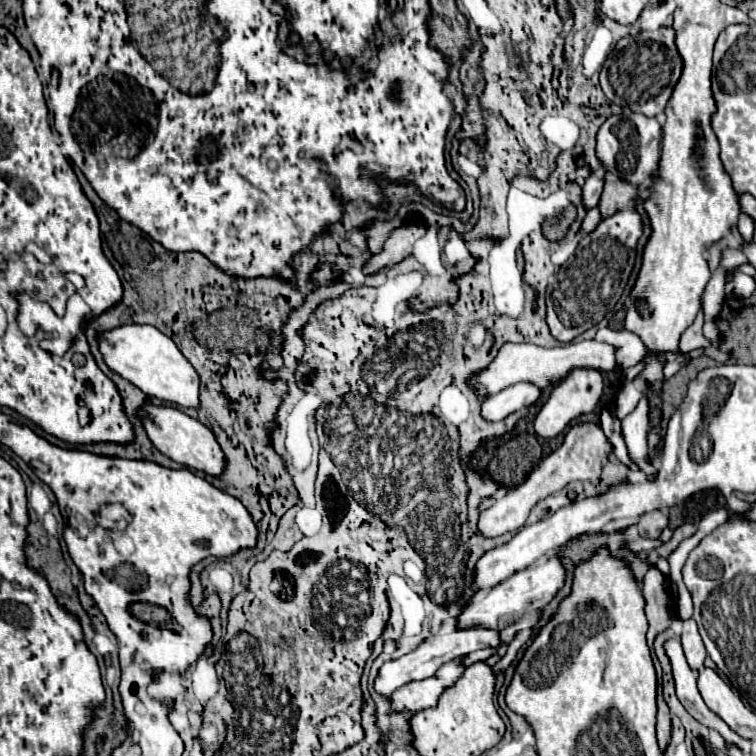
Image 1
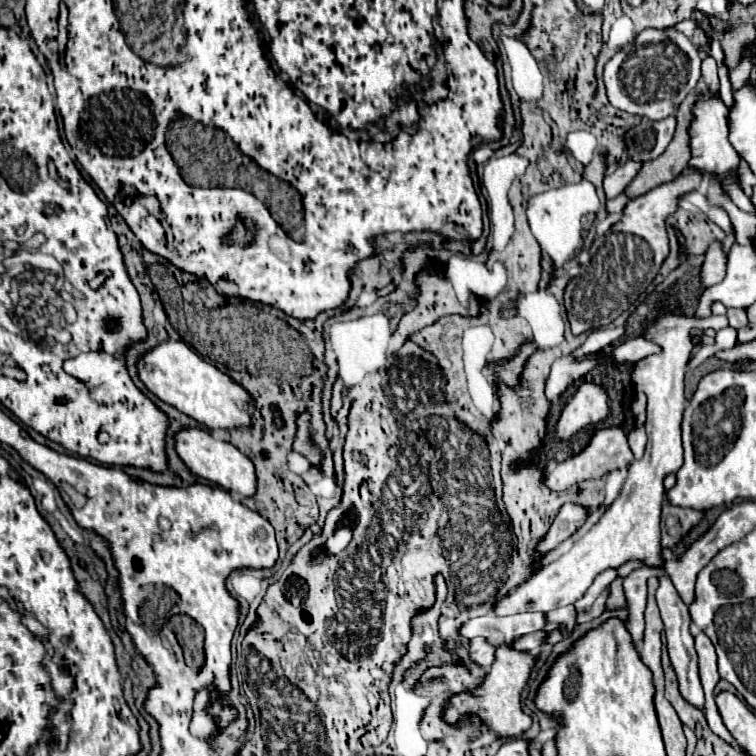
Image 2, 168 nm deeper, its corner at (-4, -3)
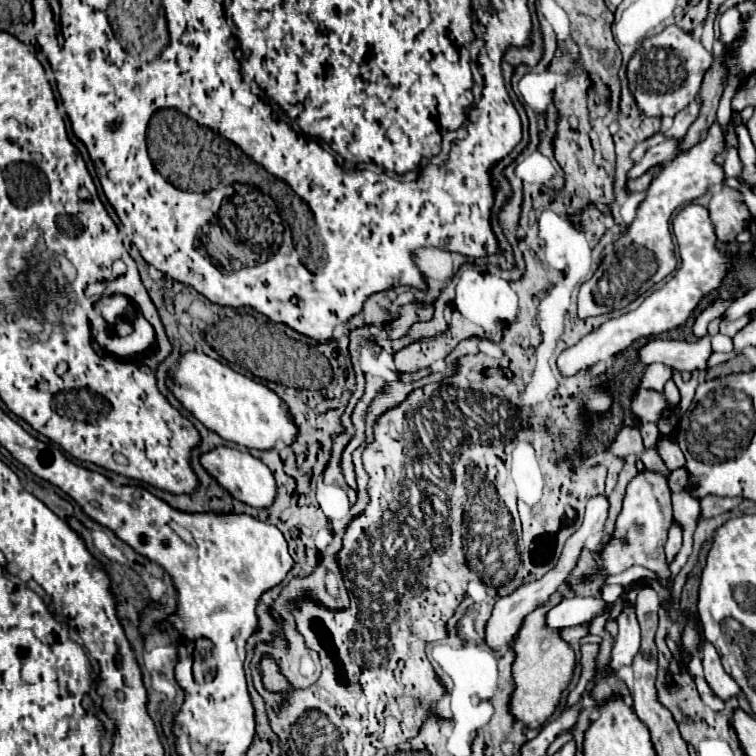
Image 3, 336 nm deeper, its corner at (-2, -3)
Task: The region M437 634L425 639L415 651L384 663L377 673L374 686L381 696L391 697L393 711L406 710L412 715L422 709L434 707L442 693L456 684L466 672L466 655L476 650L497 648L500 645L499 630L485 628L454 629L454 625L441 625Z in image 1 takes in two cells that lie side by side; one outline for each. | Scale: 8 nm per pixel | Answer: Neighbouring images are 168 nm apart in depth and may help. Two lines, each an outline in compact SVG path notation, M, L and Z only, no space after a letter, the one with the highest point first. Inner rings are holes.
M448 623L441 626L437 634L432 634L425 639L412 653L400 656L396 660L391 659L383 664L373 684L379 695L391 697L396 689L402 688L402 685L406 685L410 681L421 681L432 677L438 667L446 664L447 661L469 655L476 650L490 647L497 648L500 645L499 630L485 628L454 629L454 625L448 625Z
M466 656L456 657L438 667L432 677L402 685L402 688L392 693L391 709L397 712L407 709L413 715L422 709L434 707L442 693L454 686L458 678L466 672L465 660Z

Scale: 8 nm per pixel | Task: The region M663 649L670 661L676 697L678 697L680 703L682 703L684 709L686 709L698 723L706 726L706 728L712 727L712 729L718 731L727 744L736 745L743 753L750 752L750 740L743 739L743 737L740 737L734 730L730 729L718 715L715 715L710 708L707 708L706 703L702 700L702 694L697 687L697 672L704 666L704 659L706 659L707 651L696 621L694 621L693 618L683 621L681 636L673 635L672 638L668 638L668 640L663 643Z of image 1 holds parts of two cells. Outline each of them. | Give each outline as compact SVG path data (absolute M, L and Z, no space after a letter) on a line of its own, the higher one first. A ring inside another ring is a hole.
M693 618L683 621L681 642L688 666L690 666L694 672L699 672L699 669L704 666L707 651L698 630L697 623Z
M673 635L672 638L663 643L664 653L668 656L674 678L676 697L682 706L698 723L712 727L720 733L727 744L736 745L743 753L750 752L751 742L743 739L734 730L730 729L718 715L715 715L702 700L702 694L697 687L698 674L688 666L684 650L682 648L681 636Z

